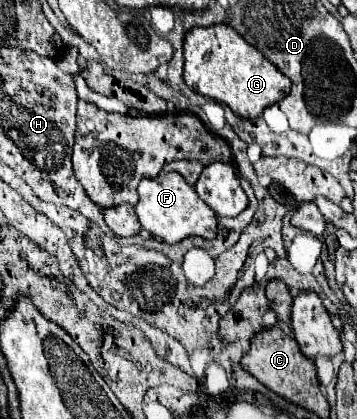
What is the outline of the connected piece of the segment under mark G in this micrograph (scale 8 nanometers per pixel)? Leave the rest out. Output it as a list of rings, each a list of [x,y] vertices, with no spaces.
[[[196,26],[184,36],[184,82],[194,92],[224,102],[242,118],[258,118],[264,108],[280,102],[290,92],[290,80],[250,46],[232,26]]]

